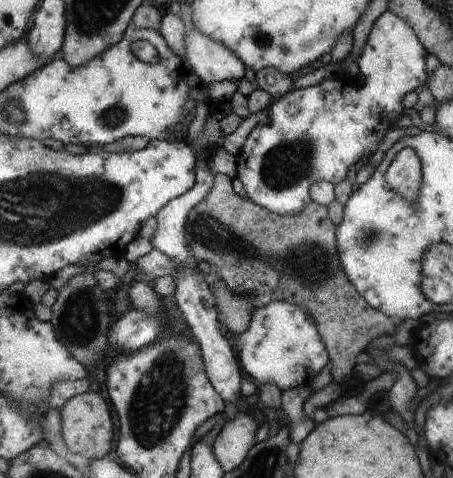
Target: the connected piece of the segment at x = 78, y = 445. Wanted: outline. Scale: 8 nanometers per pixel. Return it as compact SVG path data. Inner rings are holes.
M88 390L69 398L60 407L62 420L61 435L70 453L83 456L84 460L98 460L107 456L112 450L114 425L106 400L99 392Z

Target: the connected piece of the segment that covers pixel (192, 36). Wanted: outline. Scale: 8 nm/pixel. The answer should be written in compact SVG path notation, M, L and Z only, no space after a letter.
M196 28L184 35L184 48L192 72L206 85L223 81L239 83L245 78L244 64L236 54Z

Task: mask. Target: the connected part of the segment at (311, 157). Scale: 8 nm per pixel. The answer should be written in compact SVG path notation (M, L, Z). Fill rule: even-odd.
M392 10L385 11L373 22L366 44L364 44L364 48L362 48L362 54L360 54L360 58L358 58L357 63L360 70L358 75L362 78L362 82L358 82L352 76L342 73L341 75L338 74L337 77L320 82L317 86L293 90L292 92L279 97L275 100L272 106L270 106L268 112L266 112L266 115L268 115L268 123L260 123L252 129L241 148L241 151L236 156L236 177L242 182L243 188L246 191L246 196L248 196L251 201L258 204L258 206L262 206L262 208L266 208L266 210L270 210L270 212L274 212L274 214L278 214L283 217L296 216L296 214L299 215L300 212L302 212L302 210L304 210L304 208L306 208L306 206L308 206L312 201L309 193L310 184L312 184L312 182L316 182L316 180L326 180L326 182L330 182L333 185L338 184L338 182L342 182L344 178L347 178L346 175L348 174L348 168L350 168L350 166L354 166L354 164L360 166L362 159L368 159L377 151L378 144L380 143L380 140L384 138L384 135L392 128L396 127L396 120L398 120L405 111L404 106L402 106L402 98L404 98L408 92L415 91L418 86L424 86L427 81L427 57L427 50L422 46L422 43L418 40L416 34L414 34L414 30L412 30L412 28L410 28L410 26L408 26L400 16L398 16L398 14L394 14Z

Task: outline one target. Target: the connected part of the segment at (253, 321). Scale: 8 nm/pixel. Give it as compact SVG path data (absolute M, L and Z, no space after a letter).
M270 302L255 305L249 317L248 330L244 334L232 336L237 345L236 355L249 377L255 379L260 388L268 382L274 382L280 390L292 390L298 384L310 383L328 364L329 354L320 340L320 334L314 326L312 316L290 302Z

